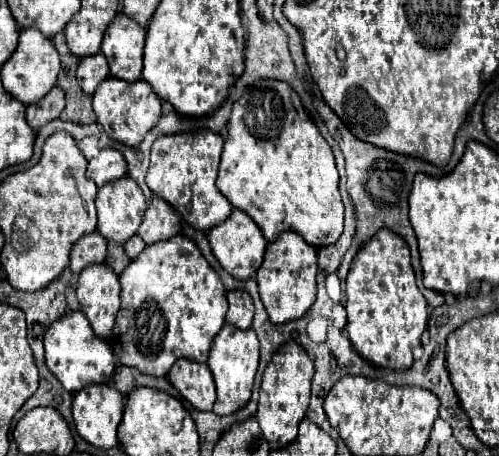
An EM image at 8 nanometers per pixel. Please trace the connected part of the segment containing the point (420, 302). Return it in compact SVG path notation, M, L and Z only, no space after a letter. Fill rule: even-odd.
M387 228L379 230L353 258L345 280L345 292L345 330L353 350L375 366L407 370L413 364L413 348L421 344L421 334L427 328L429 304L415 284L409 246L403 238Z

